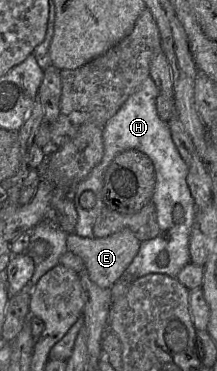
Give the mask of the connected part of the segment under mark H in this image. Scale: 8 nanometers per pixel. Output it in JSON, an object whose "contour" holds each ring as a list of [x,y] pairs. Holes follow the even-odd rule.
{"contour":[[[148,77],[125,101],[103,128],[104,152],[101,161],[74,188],[73,200],[78,215],[75,234],[83,238],[94,238],[94,223],[106,208],[102,190],[104,174],[111,161],[118,153],[129,149],[141,151],[151,159],[156,173],[156,185],[151,201],[156,208],[160,234],[141,242],[137,255],[125,271],[126,275],[134,278],[149,274],[177,277],[181,269],[190,262],[189,241],[197,211],[187,184],[188,167],[173,142],[168,122],[164,122],[158,115],[156,98],[159,94],[160,90],[155,81]],[[86,191],[91,191],[95,197],[95,204],[91,209],[84,209],[79,200],[80,195]]]}

